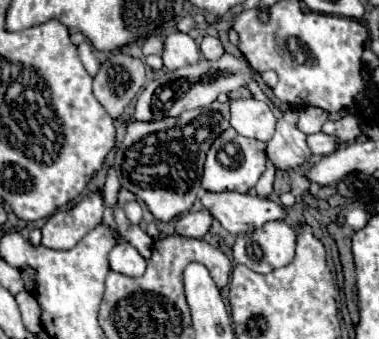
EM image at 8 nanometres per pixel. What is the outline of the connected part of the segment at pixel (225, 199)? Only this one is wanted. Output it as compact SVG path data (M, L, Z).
M203 190L199 194L199 202L225 230L233 234L251 232L265 222L281 220L285 216L283 206L255 194Z

